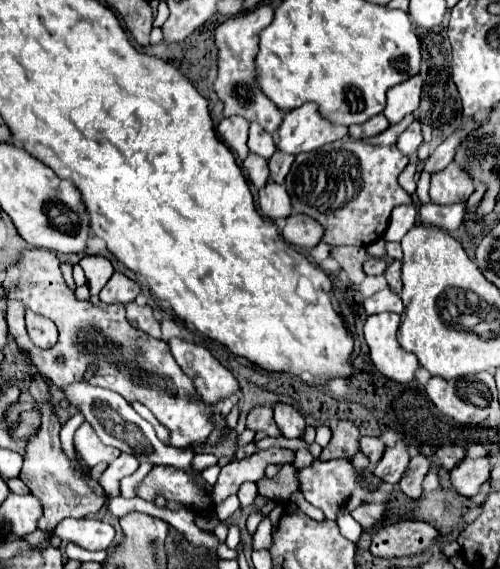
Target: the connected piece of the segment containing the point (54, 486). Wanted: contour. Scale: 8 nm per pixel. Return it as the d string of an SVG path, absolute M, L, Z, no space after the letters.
M32 378L30 384L30 392L36 398L36 402L40 404L38 408L42 410L44 418L42 418L42 426L40 432L28 442L26 446L26 458L24 458L24 466L20 472L20 478L26 482L26 486L30 488L30 492L40 498L42 506L44 506L44 514L40 518L40 528L42 530L52 530L60 520L64 518L84 518L88 514L96 514L104 502L104 490L98 482L94 482L94 488L88 484L88 476L84 472L82 466L74 466L66 454L60 448L60 422L56 418L56 414L52 412L52 404L48 402L48 386L46 382L42 382L42 378Z

